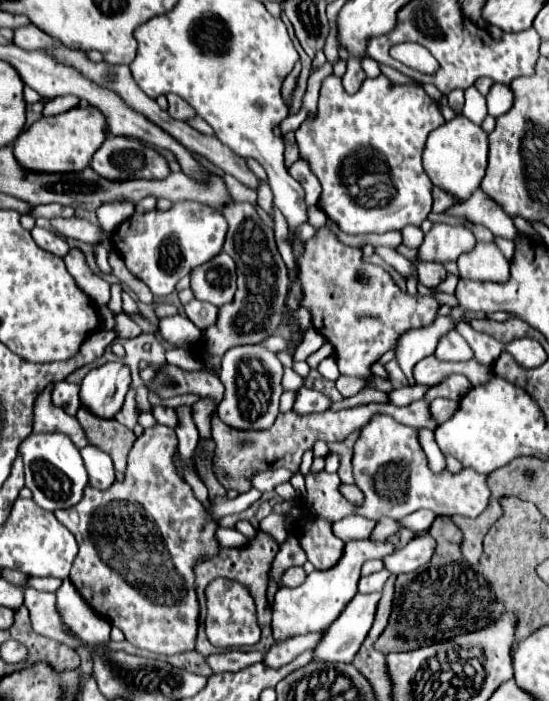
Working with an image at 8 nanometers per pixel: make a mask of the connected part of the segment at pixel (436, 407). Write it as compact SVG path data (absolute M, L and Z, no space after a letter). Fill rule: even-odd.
M439 397L439 399L433 399L429 405L431 419L435 419L439 425L445 423L445 419L451 419L453 411L457 411L457 401L453 401L453 399L441 399Z

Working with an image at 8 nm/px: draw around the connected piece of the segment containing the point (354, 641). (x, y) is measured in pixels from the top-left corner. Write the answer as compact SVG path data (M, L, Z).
M381 593L355 595L345 611L323 633L321 641L313 649L311 661L321 659L329 663L351 663L367 631L371 629L379 597Z

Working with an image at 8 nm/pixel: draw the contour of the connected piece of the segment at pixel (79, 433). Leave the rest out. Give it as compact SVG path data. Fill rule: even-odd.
M49 383L49 387L45 387L45 391L41 391L37 395L37 403L33 405L33 413L35 413L33 433L63 431L65 435L71 437L71 441L75 443L77 449L83 449L87 445L87 439L85 439L83 429L79 427L79 423L77 423L75 417L67 415L57 405L53 405L51 391L53 391L53 383Z

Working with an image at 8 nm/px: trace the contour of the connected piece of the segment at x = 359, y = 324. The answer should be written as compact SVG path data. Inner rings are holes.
M329 227L317 229L315 235L305 241L305 251L297 263L303 291L301 307L311 313L317 331L335 347L341 375L369 377L371 363L393 349L401 333L429 325L435 319L435 299L401 291L383 267L365 263L363 251L341 243ZM361 275L367 279L363 281Z

